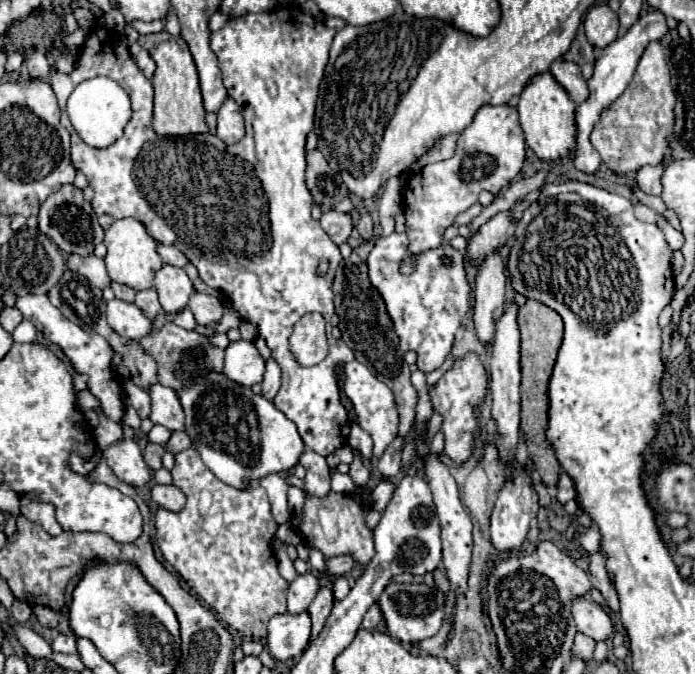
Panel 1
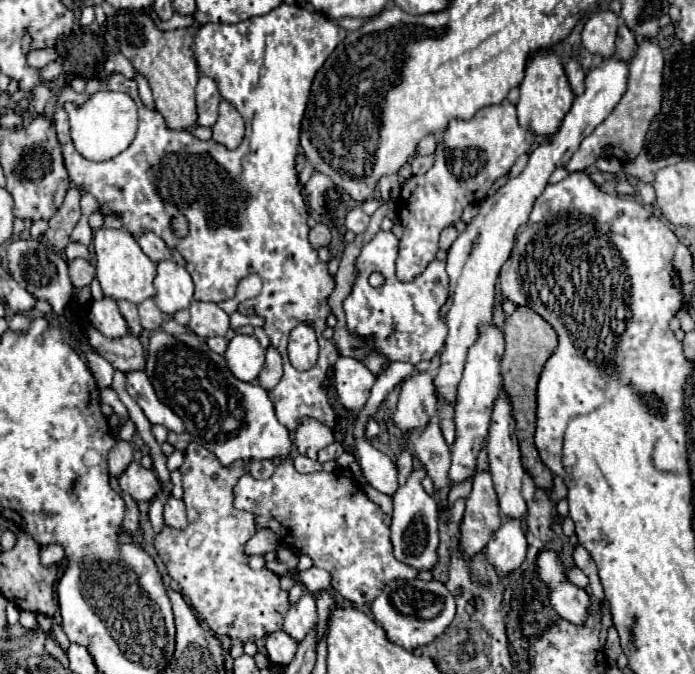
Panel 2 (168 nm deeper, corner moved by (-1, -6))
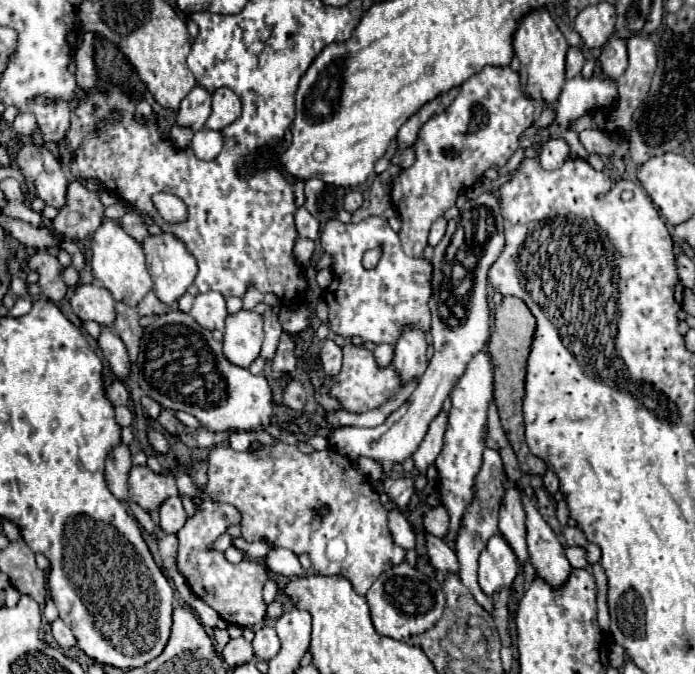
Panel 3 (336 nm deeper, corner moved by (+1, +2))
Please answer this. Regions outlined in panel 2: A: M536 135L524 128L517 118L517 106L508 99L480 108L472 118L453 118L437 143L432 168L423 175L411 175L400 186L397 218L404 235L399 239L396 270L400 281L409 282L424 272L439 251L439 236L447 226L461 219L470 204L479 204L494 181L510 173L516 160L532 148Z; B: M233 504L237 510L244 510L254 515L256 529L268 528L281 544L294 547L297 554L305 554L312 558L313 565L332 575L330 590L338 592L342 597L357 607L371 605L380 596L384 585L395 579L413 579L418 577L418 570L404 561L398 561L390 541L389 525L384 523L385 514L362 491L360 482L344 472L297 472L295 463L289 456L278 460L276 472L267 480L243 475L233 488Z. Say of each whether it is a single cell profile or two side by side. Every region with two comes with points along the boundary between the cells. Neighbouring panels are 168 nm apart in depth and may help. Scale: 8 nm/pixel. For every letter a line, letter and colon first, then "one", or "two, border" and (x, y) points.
A: one
B: one

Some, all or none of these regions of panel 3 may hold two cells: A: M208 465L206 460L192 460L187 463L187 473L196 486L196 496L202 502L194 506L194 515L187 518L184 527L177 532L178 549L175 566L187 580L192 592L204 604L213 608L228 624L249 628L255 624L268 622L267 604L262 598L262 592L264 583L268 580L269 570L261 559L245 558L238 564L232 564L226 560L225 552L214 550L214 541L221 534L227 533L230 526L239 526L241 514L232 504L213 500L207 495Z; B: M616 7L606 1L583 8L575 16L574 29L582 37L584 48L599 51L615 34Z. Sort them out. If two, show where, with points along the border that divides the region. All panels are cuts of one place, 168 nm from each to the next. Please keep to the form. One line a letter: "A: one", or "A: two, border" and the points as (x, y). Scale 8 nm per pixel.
A: one
B: one

